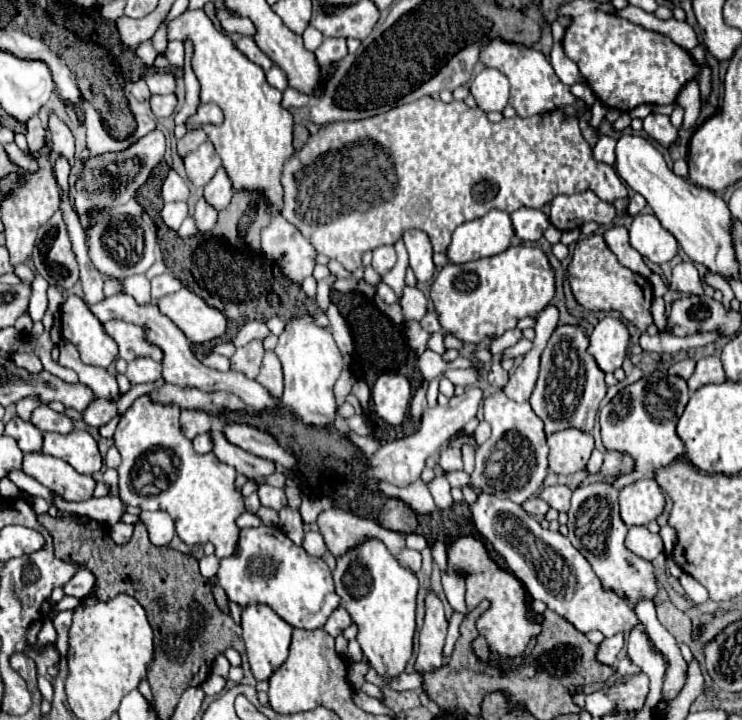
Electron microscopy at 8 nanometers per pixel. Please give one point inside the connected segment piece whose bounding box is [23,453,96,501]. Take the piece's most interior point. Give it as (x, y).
(55, 474)

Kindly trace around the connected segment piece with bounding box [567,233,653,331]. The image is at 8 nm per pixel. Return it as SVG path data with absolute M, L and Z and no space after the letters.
M599 233L591 237L581 237L577 243L579 245L575 247L573 259L567 267L569 287L575 301L591 311L617 311L625 321L633 323L639 331L647 331L647 327L653 323L651 315L653 287L649 279L621 265Z

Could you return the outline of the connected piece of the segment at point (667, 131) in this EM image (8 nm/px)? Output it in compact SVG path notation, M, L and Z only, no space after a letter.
M649 113L643 119L643 129L649 133L649 137L653 137L655 141L659 141L661 145L669 147L677 141L679 133L677 129L671 125L669 115L659 115L659 113Z

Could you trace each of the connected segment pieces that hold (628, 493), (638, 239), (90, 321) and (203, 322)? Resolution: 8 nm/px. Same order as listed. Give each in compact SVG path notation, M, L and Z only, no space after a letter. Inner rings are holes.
M639 479L619 493L621 519L627 527L647 525L665 507L665 493L653 479Z
M637 215L629 227L629 237L631 247L657 265L671 261L679 253L677 239L661 227L655 215Z
M69 295L61 309L61 337L69 339L85 365L109 367L117 359L117 345L105 333L101 321L89 311L87 303Z
M189 289L165 295L159 299L159 309L187 335L191 343L205 343L221 337L227 329L225 315L209 307L199 295Z

